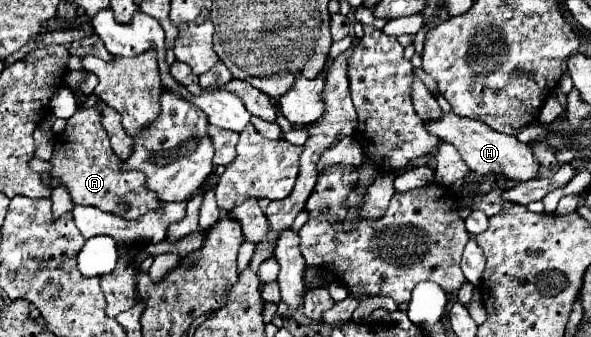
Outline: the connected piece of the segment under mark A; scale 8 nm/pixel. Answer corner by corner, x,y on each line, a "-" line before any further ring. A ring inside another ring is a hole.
96,108
76,110
76,114
68,118
66,130
56,138
66,138
66,140
58,142
54,148
50,160
54,164
52,176
60,178
60,182
68,186
68,192
76,204
96,206
124,220
136,220
142,214
160,208
162,200
156,198
156,194
152,194
152,190
146,188
144,174
122,170
122,160
116,158
114,150
110,148
108,134
102,128
100,110
-
120,202
124,202
126,206
120,206

